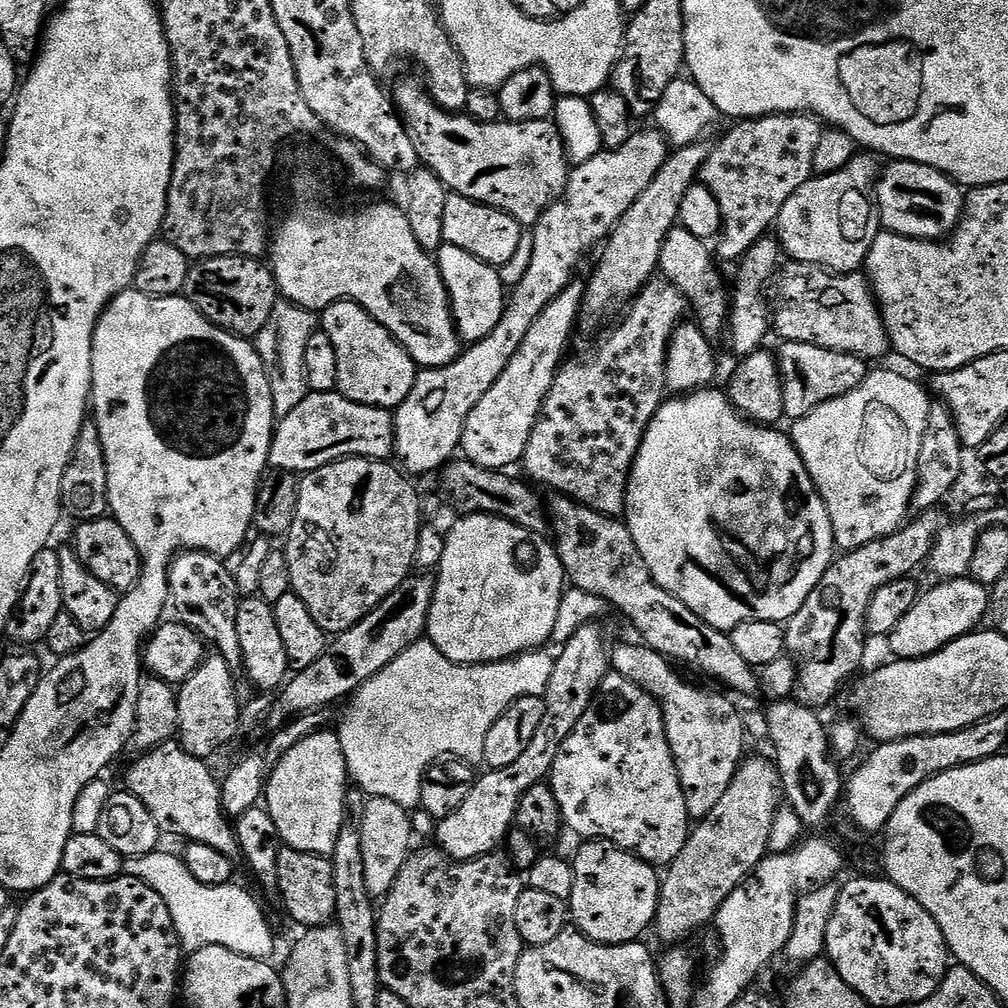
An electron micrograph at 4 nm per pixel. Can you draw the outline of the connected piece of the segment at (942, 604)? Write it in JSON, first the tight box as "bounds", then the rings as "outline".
{"bounds":[888,578,990,660],"outline":[[[944,578],[925,591],[914,602],[910,614],[894,626],[888,635],[890,647],[898,660],[917,660],[944,648],[950,642],[967,636],[981,627],[980,619],[990,612],[990,592],[973,578]]]}

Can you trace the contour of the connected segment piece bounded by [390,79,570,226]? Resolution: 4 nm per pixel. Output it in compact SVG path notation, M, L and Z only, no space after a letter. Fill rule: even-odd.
M416 80L395 81L396 89L391 89L390 96L394 107L404 122L406 134L410 134L410 142L414 142L414 150L418 150L418 158L423 167L444 183L449 193L470 198L479 204L502 210L510 214L522 226L535 226L545 208L556 199L568 179L570 163L564 151L562 134L551 119L534 122L514 122L501 119L499 122L481 122L467 114L445 112L436 105L436 101Z

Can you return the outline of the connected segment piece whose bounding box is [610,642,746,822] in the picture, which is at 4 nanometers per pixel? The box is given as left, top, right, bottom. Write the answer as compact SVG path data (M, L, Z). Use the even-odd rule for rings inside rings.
M643 642L635 643L620 644L611 649L611 671L622 674L622 678L630 678L630 682L648 692L660 708L666 738L674 754L674 766L678 766L686 810L693 821L705 820L710 810L718 806L722 794L730 790L730 782L746 756L746 733L741 709L736 709L726 697L691 684L667 656L658 654Z

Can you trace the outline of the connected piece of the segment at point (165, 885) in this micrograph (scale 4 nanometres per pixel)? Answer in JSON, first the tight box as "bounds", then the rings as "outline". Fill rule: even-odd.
{"bounds":[123,850,272,961],"outline":[[[157,850],[150,854],[141,856],[130,856],[125,859],[123,875],[131,876],[134,880],[140,880],[162,902],[166,902],[166,910],[170,910],[170,918],[174,918],[174,930],[178,930],[181,949],[185,953],[191,954],[202,950],[206,946],[226,946],[226,950],[234,950],[246,958],[267,961],[268,955],[272,952],[272,928],[268,925],[268,920],[264,917],[264,912],[260,909],[260,904],[244,888],[239,888],[236,882],[223,884],[222,886],[206,886],[190,874],[190,870],[184,865],[183,859],[172,852]]]}

